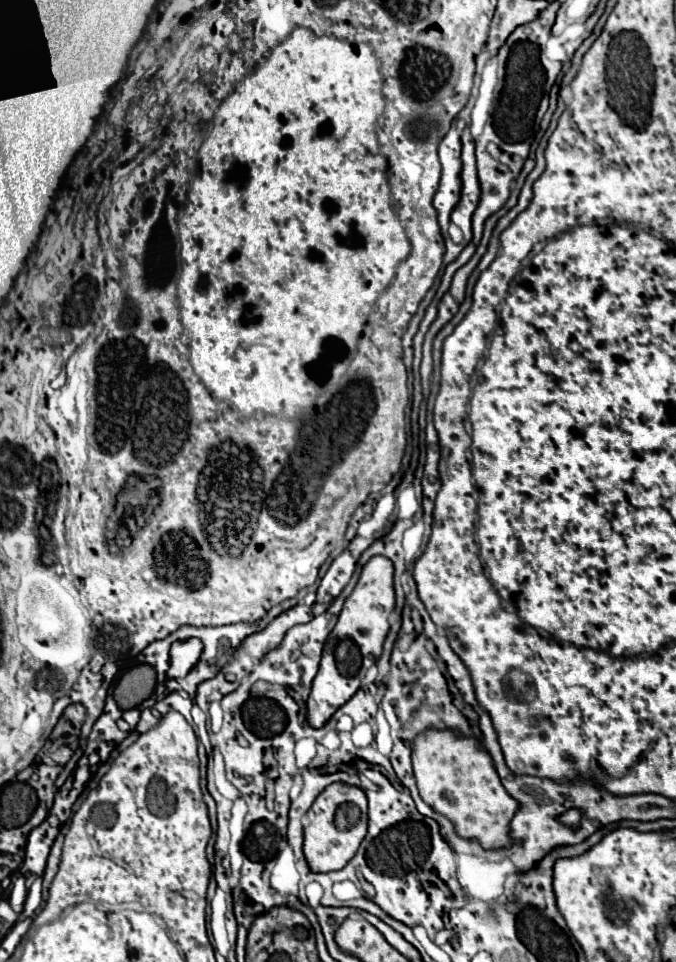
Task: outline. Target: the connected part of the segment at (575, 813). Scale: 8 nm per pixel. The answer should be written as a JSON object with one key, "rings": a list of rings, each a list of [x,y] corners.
{"rings":[[[570,808],[566,812],[562,812],[560,816],[556,816],[556,820],[568,828],[580,828],[580,818],[582,818],[582,810],[580,808]]]}

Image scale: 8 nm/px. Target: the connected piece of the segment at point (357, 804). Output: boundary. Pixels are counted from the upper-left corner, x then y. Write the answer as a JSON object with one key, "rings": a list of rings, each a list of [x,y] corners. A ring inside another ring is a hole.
{"rings":[[[330,784],[308,810],[308,828],[304,830],[304,856],[312,872],[342,870],[356,854],[360,842],[366,836],[366,796],[360,788],[348,784]]]}

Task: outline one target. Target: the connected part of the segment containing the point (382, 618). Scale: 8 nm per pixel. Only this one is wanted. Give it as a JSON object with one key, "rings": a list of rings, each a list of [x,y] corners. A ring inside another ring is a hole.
{"rings":[[[374,556],[362,568],[360,580],[348,596],[338,622],[326,640],[320,670],[312,682],[312,692],[308,698],[308,724],[312,728],[322,728],[330,716],[358,692],[366,670],[380,658],[384,638],[390,630],[388,616],[396,604],[392,576],[394,566],[384,556]]]}

